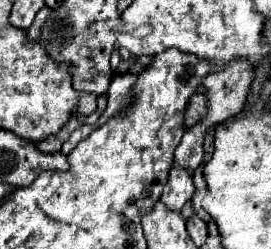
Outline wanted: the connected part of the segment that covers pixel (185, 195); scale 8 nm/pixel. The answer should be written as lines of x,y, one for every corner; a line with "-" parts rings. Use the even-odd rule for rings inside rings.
172,164
168,172
168,182
162,192
162,202
172,208
172,210
182,210
182,206
192,198
194,194
194,184
192,184
192,174
186,168
180,168
178,164

